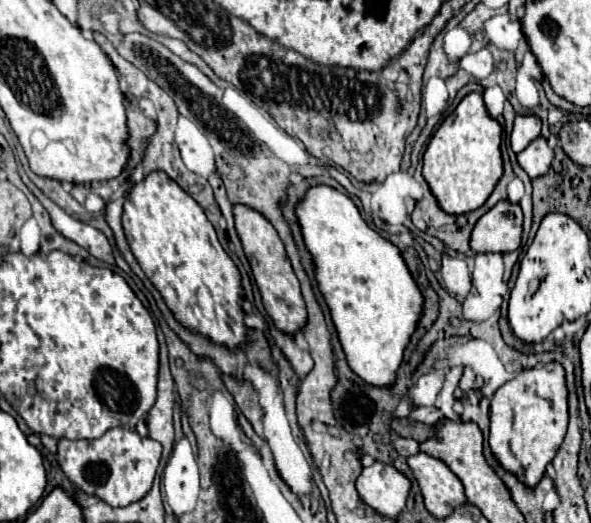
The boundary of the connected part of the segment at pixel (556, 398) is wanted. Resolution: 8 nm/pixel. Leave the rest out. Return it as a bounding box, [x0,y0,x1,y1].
[489,362,567,486]

